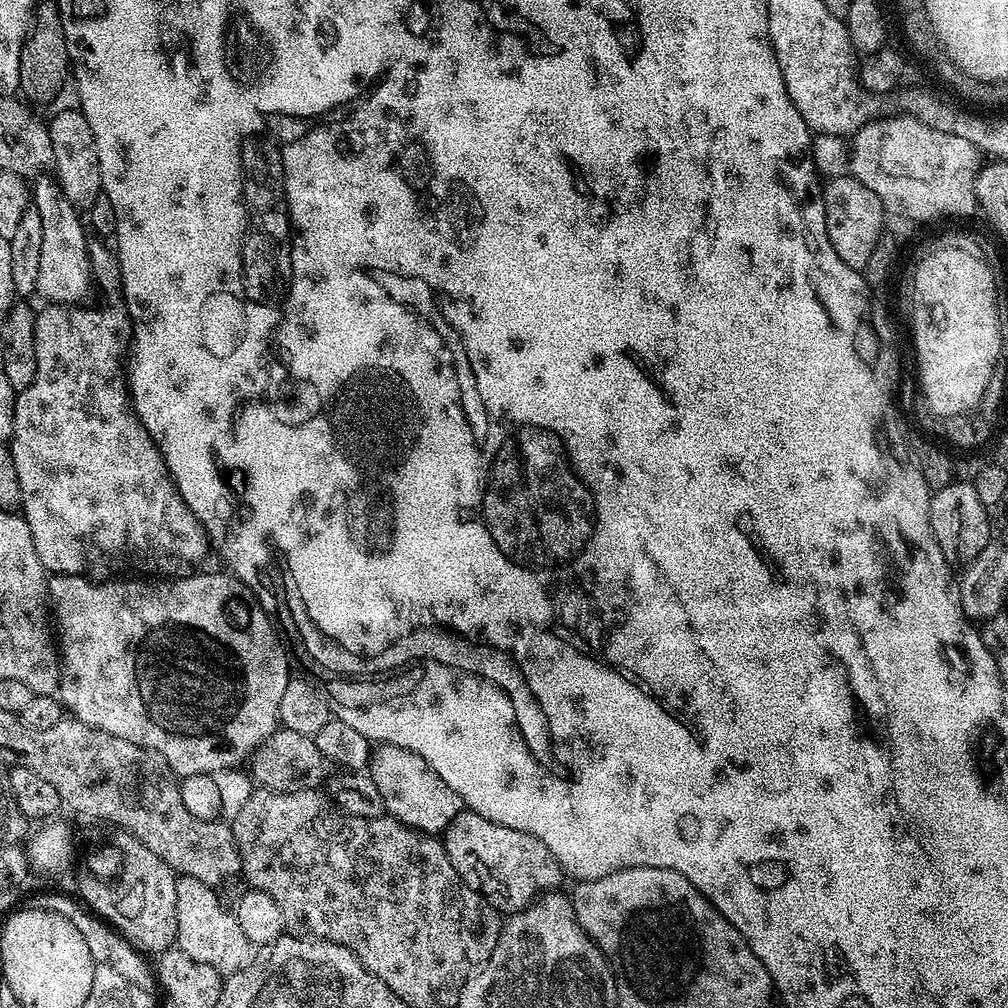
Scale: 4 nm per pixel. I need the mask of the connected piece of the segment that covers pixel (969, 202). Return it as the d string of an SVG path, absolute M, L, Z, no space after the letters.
M895 115L871 120L854 133L850 144L851 175L855 176L858 182L862 182L866 190L874 190L874 194L878 194L884 204L885 213L909 216L913 222L922 221L925 216L937 216L937 212L948 212L954 218L968 216L972 211L975 213L978 208L976 176L982 169L980 149L966 142L966 138L958 138L955 134L946 134L942 130L926 126L915 116Z

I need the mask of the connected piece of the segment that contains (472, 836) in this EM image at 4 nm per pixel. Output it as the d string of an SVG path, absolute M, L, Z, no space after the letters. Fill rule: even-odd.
M457 812L442 833L442 843L454 870L501 914L527 908L538 893L551 889L562 876L560 863L538 838L522 830L510 830L510 826L498 826L498 822L490 822L476 812Z

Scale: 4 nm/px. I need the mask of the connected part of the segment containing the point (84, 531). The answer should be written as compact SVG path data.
M119 278L112 280L112 292L116 295L116 301L113 302L112 308L104 308L101 312L91 312L90 309L84 308L88 306L44 306L44 309L36 312L34 358L38 358L38 370L34 374L34 382L30 382L28 389L16 396L16 407L12 409L10 451L12 465L20 483L22 515L30 526L34 550L42 562L45 573L57 576L83 576L93 582L104 582L124 573L139 574L144 578L176 578L195 569L192 567L195 564L197 567L204 557L209 555L210 541L208 533L200 525L199 518L188 508L179 490L176 489L176 483L168 472L164 455L160 452L160 445L144 429L144 423L138 419L132 407L130 389L126 383L126 364L125 361L124 364L120 361L123 356L125 359L132 342L132 319L128 316L128 307L123 299L120 299L124 295L124 287Z

